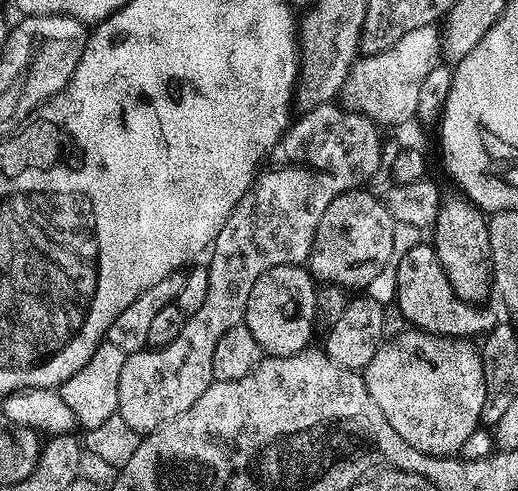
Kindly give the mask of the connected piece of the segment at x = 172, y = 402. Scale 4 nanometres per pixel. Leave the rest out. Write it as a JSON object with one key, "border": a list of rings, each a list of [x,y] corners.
{"border":[[[325,104],[314,108],[313,110],[303,111],[299,115],[301,118],[291,123],[288,129],[284,131],[284,135],[268,151],[267,161],[272,162],[272,166],[265,165],[263,169],[257,173],[256,178],[252,181],[252,186],[242,196],[242,200],[238,200],[238,204],[234,208],[234,212],[230,212],[230,220],[226,220],[226,224],[222,224],[222,228],[218,232],[216,241],[210,247],[210,255],[212,259],[206,262],[208,275],[210,276],[210,288],[206,292],[206,301],[203,302],[202,308],[198,308],[198,312],[187,315],[182,332],[178,335],[178,340],[174,340],[174,344],[162,346],[159,348],[145,348],[139,350],[137,354],[129,354],[122,367],[121,375],[118,379],[118,412],[122,419],[126,420],[126,424],[130,428],[137,431],[141,436],[151,434],[157,430],[162,424],[166,424],[170,420],[174,420],[174,416],[182,416],[182,412],[186,412],[186,408],[190,408],[190,404],[194,404],[194,400],[198,400],[198,396],[202,396],[202,392],[206,392],[206,388],[210,388],[214,372],[214,348],[218,344],[218,340],[224,333],[230,332],[230,328],[241,325],[246,312],[246,300],[250,300],[250,291],[254,288],[254,280],[258,280],[258,276],[262,276],[270,268],[275,266],[304,266],[307,263],[308,256],[312,251],[314,236],[318,230],[318,220],[322,220],[322,212],[326,212],[326,208],[330,208],[330,200],[334,200],[340,194],[345,194],[347,190],[355,190],[363,187],[367,178],[372,178],[376,174],[376,169],[380,166],[380,134],[376,123],[371,122],[366,116],[355,114],[352,110],[346,110],[339,104]]]}

